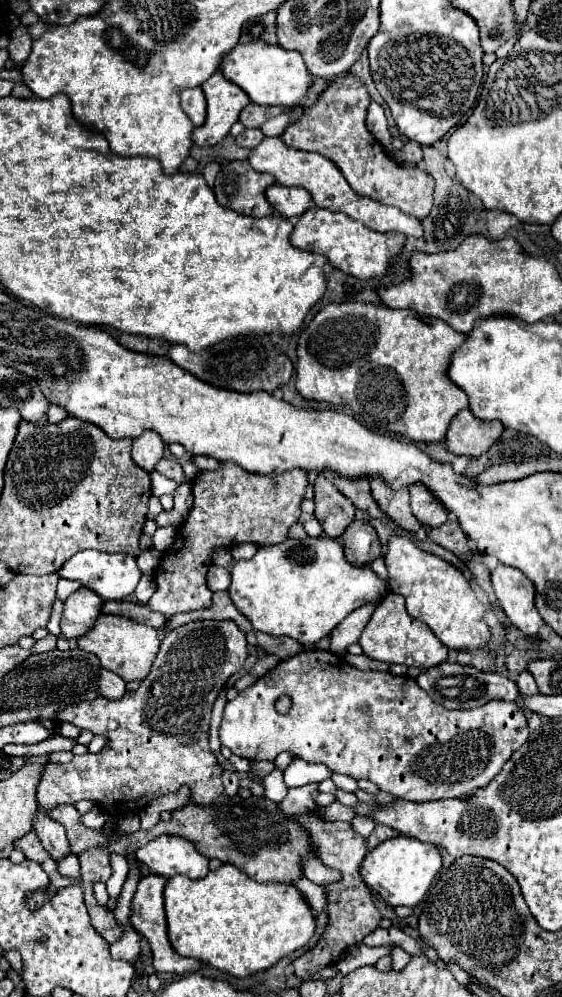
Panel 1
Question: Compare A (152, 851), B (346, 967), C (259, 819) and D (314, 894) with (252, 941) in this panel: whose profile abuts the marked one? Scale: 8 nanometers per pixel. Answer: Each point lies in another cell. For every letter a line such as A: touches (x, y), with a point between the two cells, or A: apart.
A: touches (187, 875)
B: apart
C: touches (255, 879)
D: touches (304, 899)

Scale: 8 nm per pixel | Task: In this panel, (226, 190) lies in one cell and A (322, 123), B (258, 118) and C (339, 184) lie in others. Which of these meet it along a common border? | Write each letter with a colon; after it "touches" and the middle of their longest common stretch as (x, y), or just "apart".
A: apart
B: apart
C: touches (260, 171)

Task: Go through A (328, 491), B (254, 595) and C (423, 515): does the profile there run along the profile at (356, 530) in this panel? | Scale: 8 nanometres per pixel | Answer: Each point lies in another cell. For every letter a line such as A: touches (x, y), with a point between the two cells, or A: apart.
A: touches (345, 529)
B: touches (347, 560)
C: apart

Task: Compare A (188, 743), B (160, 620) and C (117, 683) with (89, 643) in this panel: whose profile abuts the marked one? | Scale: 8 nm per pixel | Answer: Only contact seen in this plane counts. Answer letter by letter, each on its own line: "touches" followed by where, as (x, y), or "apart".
A: touches (153, 660)
B: touches (132, 620)
C: touches (116, 674)

